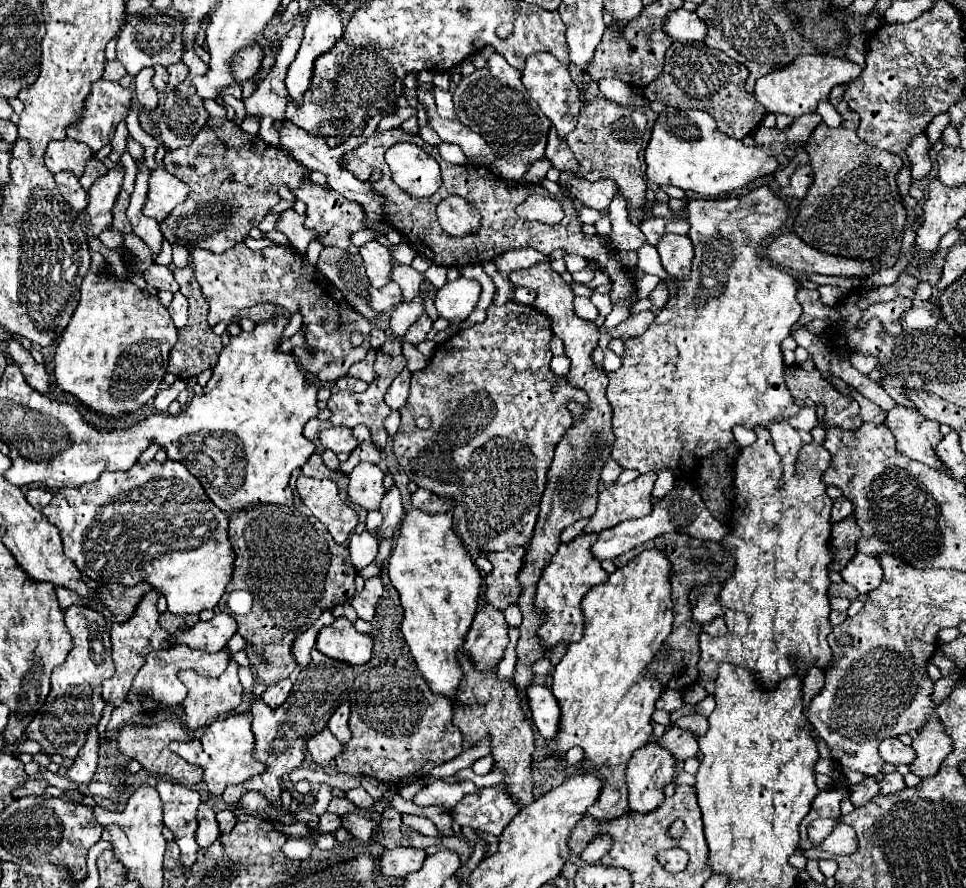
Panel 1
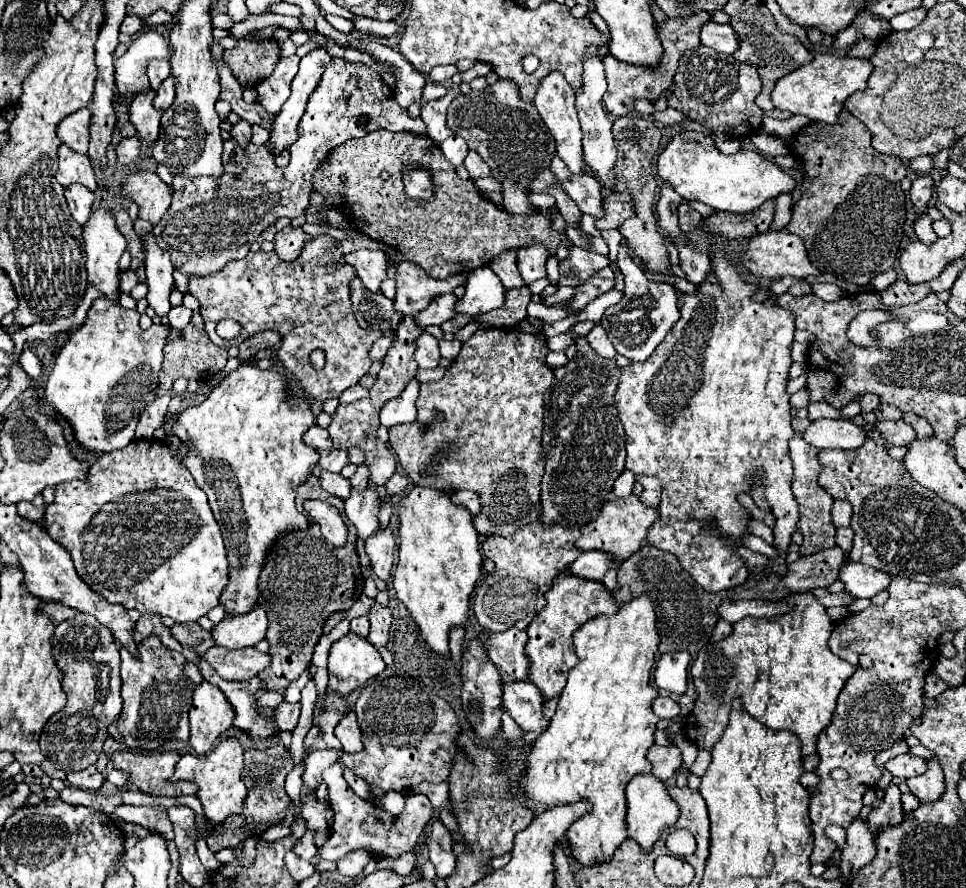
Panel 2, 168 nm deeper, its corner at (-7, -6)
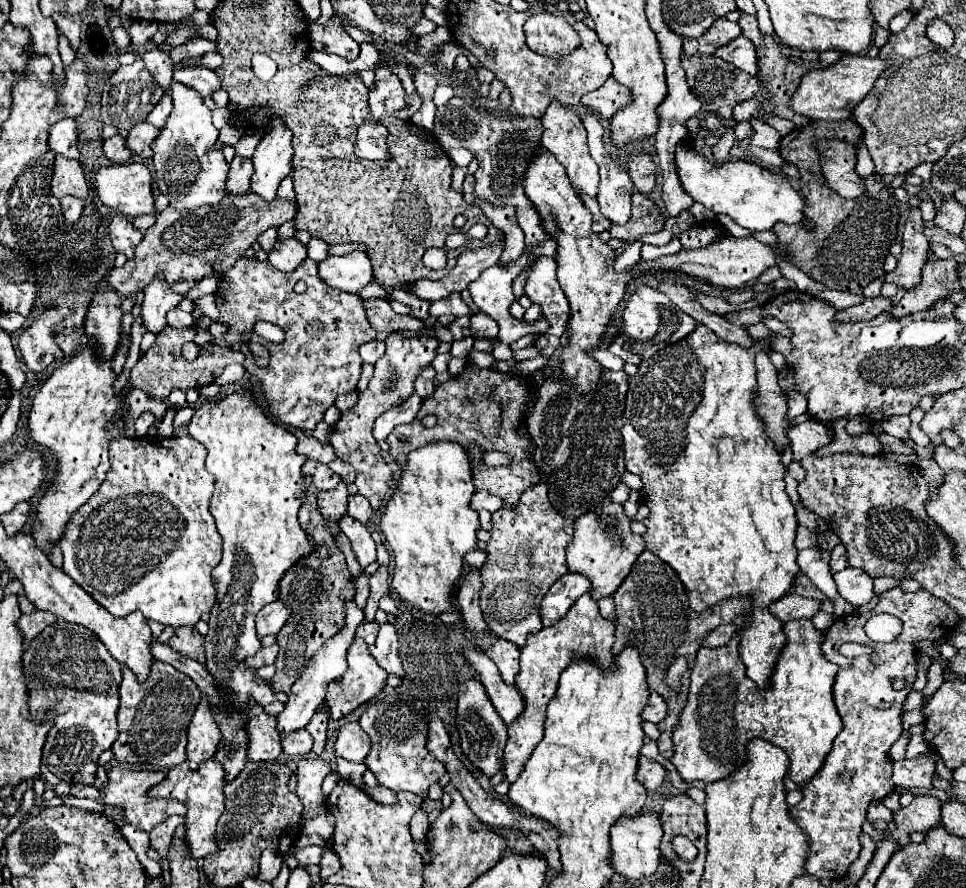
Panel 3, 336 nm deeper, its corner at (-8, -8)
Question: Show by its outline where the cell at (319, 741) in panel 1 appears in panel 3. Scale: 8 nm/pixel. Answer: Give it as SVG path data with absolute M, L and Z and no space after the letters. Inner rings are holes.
M301 758L297 766L297 796L303 802L303 820L313 820L325 810L321 784L331 772L331 766L323 758Z

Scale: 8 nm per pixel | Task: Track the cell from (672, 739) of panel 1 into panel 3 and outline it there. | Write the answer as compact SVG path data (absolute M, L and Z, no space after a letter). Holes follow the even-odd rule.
M641 756L639 760L639 770L641 770L641 780L645 780L647 792L655 792L667 776L667 770L659 762L645 758L645 756Z

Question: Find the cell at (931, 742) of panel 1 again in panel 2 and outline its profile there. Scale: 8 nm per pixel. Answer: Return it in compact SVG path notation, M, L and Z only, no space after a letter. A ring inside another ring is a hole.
M938 758L928 762L928 772L916 778L908 778L910 792L920 800L920 804L936 802L944 794L944 774L938 764Z

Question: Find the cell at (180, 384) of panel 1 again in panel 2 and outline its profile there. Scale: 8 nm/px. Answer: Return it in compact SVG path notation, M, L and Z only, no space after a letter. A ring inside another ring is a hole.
M162 394L158 396L150 406L146 406L140 414L138 420L138 428L136 428L136 438L152 438L152 432L164 422L166 416L166 408L170 402L170 394Z

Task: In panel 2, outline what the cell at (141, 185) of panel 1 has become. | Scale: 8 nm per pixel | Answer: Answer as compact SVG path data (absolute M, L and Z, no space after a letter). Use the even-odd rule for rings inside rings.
M154 234L144 236L146 240L146 284L148 284L148 304L154 308L156 316L164 318L170 312L170 292L174 290L174 266L168 252L160 250Z

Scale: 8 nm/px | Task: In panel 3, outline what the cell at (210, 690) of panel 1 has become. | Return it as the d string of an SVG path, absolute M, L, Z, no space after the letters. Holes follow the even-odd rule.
M203 696L189 724L189 744L187 744L189 766L195 770L203 760L213 758L219 742L221 742L219 724L215 722L209 698Z

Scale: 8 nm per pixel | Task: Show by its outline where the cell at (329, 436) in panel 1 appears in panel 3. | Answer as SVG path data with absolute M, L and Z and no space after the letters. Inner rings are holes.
M307 460L307 464L303 466L303 474L309 474L319 490L333 490L341 482L341 478L329 468L329 464L323 462Z

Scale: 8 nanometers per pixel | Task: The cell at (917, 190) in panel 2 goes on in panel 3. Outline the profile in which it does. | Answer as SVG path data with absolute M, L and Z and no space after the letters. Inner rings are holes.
M919 208L909 210L909 218L905 222L903 232L903 252L897 260L897 270L885 274L885 282L893 282L897 286L903 286L905 290L911 290L921 282L921 268L927 260L929 242L923 234L923 218Z

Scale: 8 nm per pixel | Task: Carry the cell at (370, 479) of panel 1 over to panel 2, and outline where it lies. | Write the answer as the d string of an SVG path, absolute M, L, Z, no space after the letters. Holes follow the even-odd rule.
M368 488L364 492L352 490L350 498L344 502L348 520L356 526L358 538L366 540L378 530L378 492Z

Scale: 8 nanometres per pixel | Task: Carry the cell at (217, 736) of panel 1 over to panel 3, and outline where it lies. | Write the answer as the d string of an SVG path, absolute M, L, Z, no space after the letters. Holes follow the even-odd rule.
M187 760L167 772L167 778L149 790L153 798L177 798L187 806L187 820L185 820L185 840L191 848L193 858L205 858L207 854L215 854L217 848L217 822L225 810L225 770L217 760L205 760L199 764L199 770L191 770Z

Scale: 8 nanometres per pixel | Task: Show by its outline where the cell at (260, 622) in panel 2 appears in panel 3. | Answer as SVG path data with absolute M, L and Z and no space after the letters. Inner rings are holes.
M277 600L277 602L263 606L257 618L259 618L259 636L263 638L267 634L277 634L281 630L285 620L289 618L289 610L285 610L283 604Z

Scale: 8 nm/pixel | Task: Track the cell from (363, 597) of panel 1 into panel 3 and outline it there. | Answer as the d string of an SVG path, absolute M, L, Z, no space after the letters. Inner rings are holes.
M385 622L379 626L379 636L375 644L369 646L369 652L377 660L377 664L389 674L397 674L399 678L403 676L403 666L397 654L397 630L393 624Z

